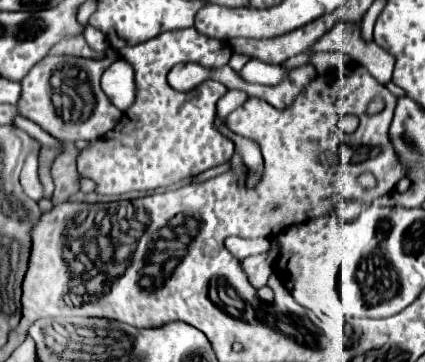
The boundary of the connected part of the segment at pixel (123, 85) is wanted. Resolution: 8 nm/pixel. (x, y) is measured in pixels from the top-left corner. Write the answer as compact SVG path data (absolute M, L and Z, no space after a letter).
M116 60L102 74L102 90L122 112L134 102L134 70L126 60Z

